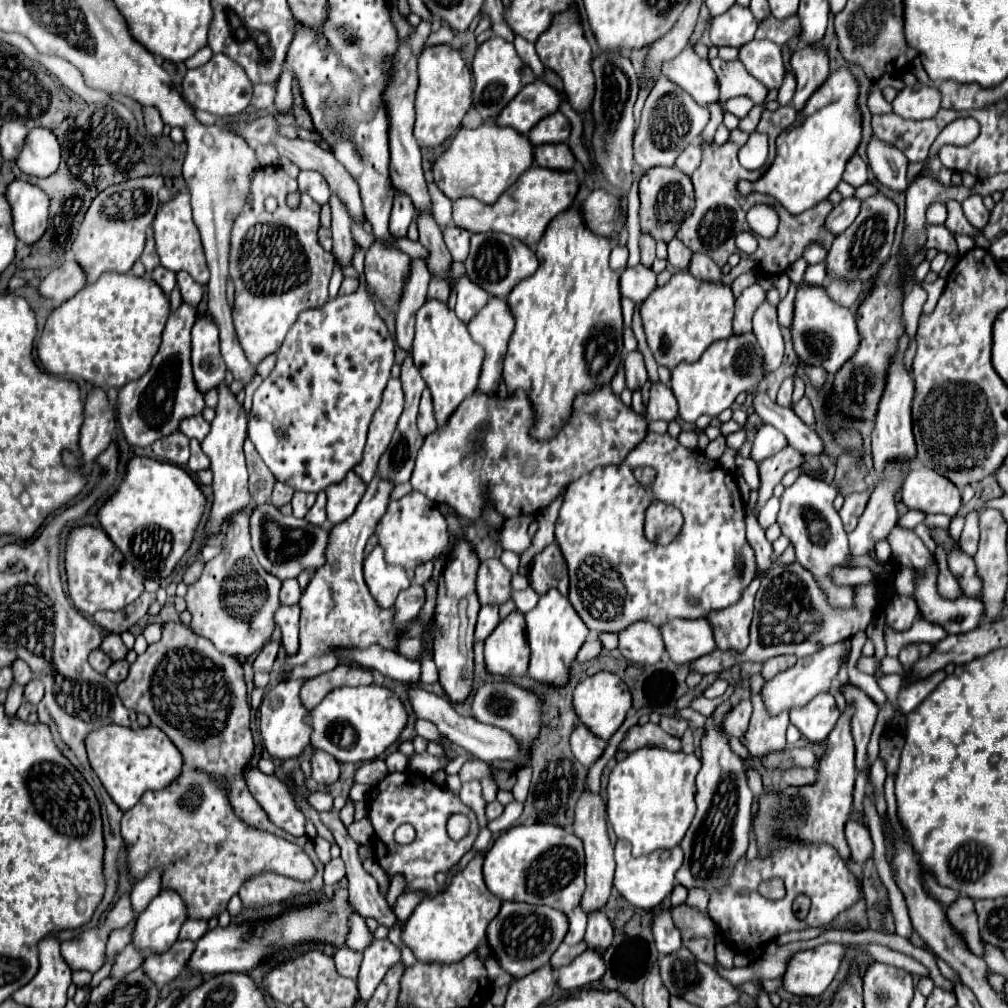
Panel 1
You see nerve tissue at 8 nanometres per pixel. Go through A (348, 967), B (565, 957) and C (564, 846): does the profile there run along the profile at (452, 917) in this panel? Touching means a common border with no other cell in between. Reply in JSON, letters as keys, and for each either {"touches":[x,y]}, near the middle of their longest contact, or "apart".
{"A":"apart","B":"apart","C":{"touches":[485,882]}}

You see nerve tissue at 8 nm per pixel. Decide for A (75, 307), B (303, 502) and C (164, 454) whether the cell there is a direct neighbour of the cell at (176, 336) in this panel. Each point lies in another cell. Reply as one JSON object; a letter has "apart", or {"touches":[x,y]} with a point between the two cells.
{"A":{"touches":[153,356]},"B":"apart","C":{"touches":[163,435]}}

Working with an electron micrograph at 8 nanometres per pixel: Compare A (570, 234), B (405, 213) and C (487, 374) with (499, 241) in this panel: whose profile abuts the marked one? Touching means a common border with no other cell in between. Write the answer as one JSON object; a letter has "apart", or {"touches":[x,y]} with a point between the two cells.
{"A":{"touches":[528,275]},"B":"apart","C":{"touches":[498,296]}}

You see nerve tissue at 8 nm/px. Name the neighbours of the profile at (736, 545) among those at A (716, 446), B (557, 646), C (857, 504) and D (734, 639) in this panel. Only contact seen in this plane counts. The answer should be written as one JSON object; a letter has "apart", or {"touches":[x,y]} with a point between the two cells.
{"A":{"touches":[709,457]},"B":{"touches":[578,615]},"C":"apart","D":{"touches":[736,601]}}

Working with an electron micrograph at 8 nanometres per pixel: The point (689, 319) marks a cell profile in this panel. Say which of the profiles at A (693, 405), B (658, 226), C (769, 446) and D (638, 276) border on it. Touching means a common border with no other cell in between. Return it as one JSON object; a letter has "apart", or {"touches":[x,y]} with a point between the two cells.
{"A":{"touches":[702,353]},"B":"apart","C":"apart","D":{"touches":[648,295]}}

